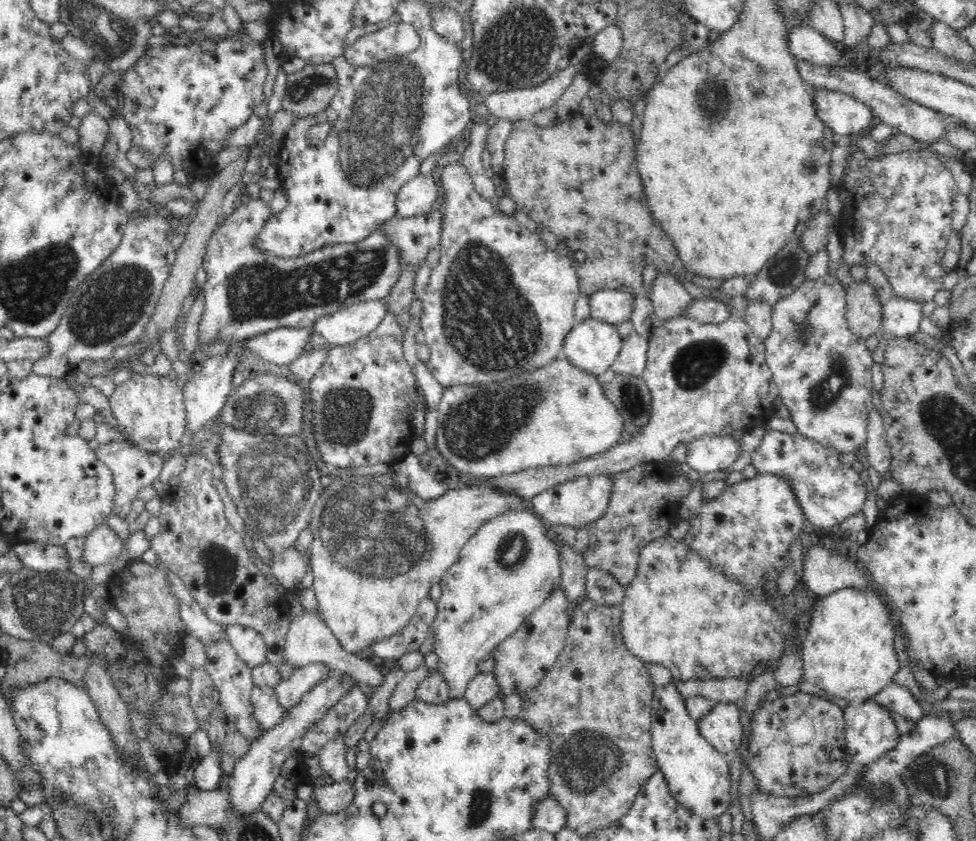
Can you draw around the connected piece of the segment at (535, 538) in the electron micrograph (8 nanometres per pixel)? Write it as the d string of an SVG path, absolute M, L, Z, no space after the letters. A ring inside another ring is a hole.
M530 507L506 511L486 522L463 547L460 558L440 579L441 596L437 600L436 620L432 624L433 651L439 656L437 670L444 675L450 697L465 696L470 680L479 673L478 664L490 660L495 648L506 638L518 632L527 618L561 586L561 553L559 546L548 537Z

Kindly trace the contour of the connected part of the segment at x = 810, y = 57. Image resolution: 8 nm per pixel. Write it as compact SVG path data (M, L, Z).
M798 26L788 34L788 49L795 60L805 60L813 65L841 66L851 69L850 55L839 45L828 41L811 26Z

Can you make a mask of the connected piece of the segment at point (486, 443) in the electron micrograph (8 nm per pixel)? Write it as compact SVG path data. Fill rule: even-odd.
M561 355L542 368L504 382L445 388L442 402L437 406L439 415L435 447L459 473L472 474L478 480L498 479L498 476L529 469L569 465L590 459L620 442L618 440L625 422L618 409L606 398L602 380L574 366Z

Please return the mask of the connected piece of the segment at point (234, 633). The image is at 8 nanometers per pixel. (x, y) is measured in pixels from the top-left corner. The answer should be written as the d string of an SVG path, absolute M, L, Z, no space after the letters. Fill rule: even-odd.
M236 624L225 626L225 634L236 654L248 666L255 667L267 661L266 645L258 632Z

